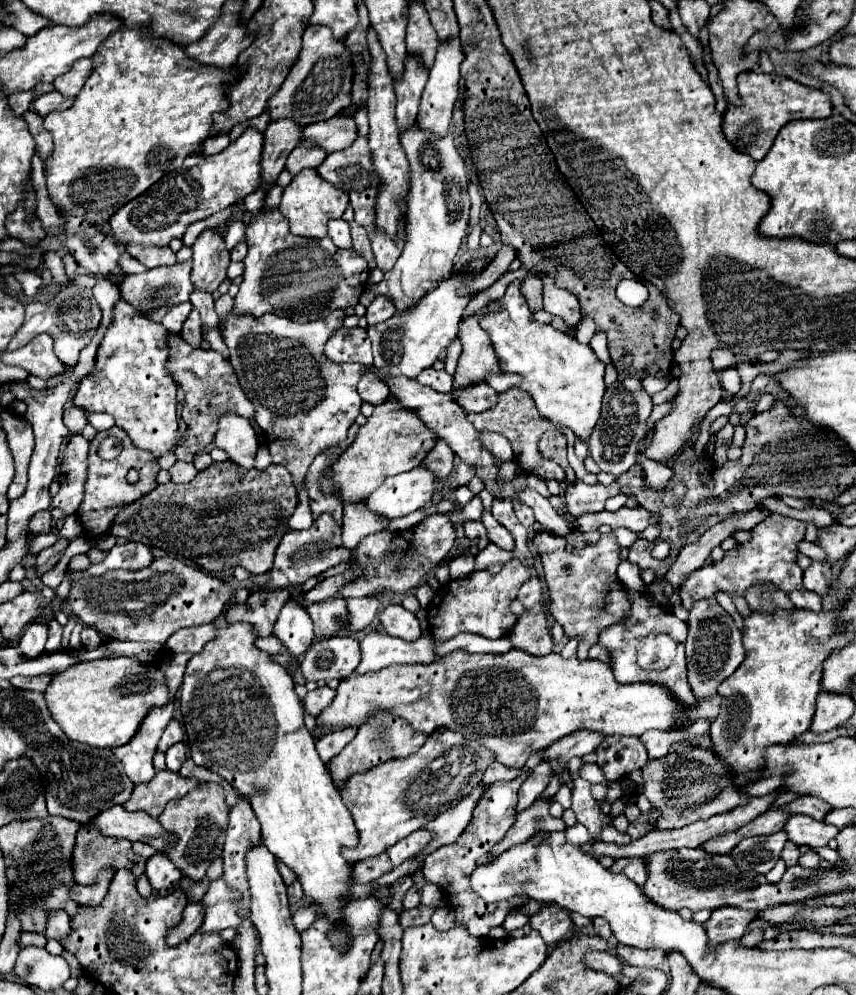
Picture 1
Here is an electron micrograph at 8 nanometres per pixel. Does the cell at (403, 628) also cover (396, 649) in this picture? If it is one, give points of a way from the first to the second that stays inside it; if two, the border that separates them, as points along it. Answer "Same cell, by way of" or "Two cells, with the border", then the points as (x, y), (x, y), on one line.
Two cells, with the border (381, 630), (382, 632), (387, 633), (387, 635), (402, 640), (418, 640), (419, 635), (421, 635), (418, 614)

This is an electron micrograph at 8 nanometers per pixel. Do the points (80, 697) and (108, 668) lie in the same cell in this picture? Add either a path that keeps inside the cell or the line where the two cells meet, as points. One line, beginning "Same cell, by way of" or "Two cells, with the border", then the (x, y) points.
Same cell, by way of (100, 679)

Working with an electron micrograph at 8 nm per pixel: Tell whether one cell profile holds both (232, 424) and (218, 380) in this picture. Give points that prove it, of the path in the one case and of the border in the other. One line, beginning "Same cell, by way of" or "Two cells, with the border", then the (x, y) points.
Two cells, with the border (213, 446), (213, 441), (217, 432), (218, 422), (224, 414), (238, 413), (240, 416), (243, 416), (244, 418), (250, 420)

